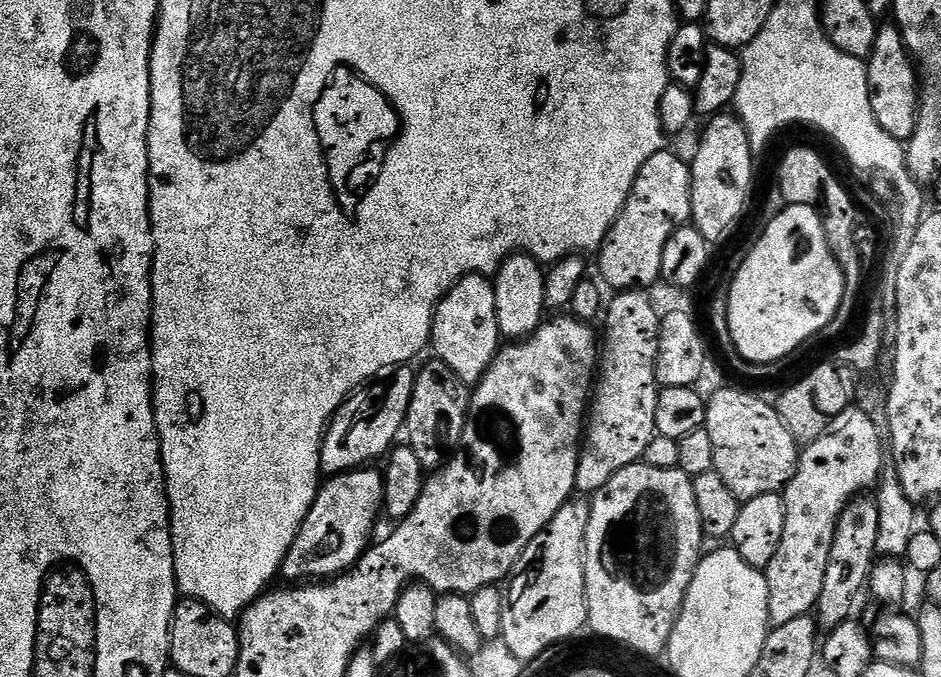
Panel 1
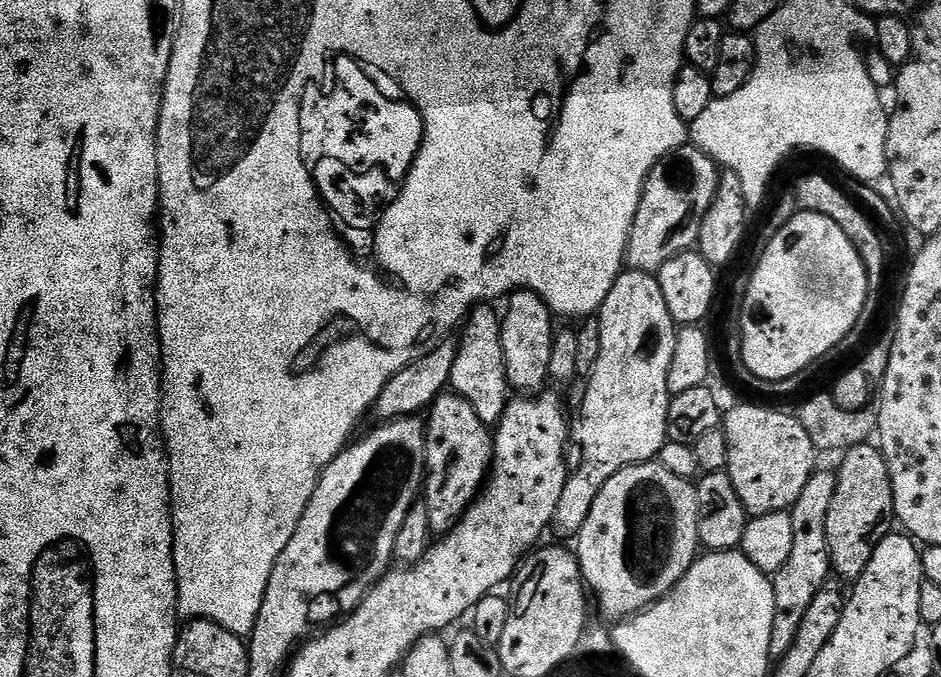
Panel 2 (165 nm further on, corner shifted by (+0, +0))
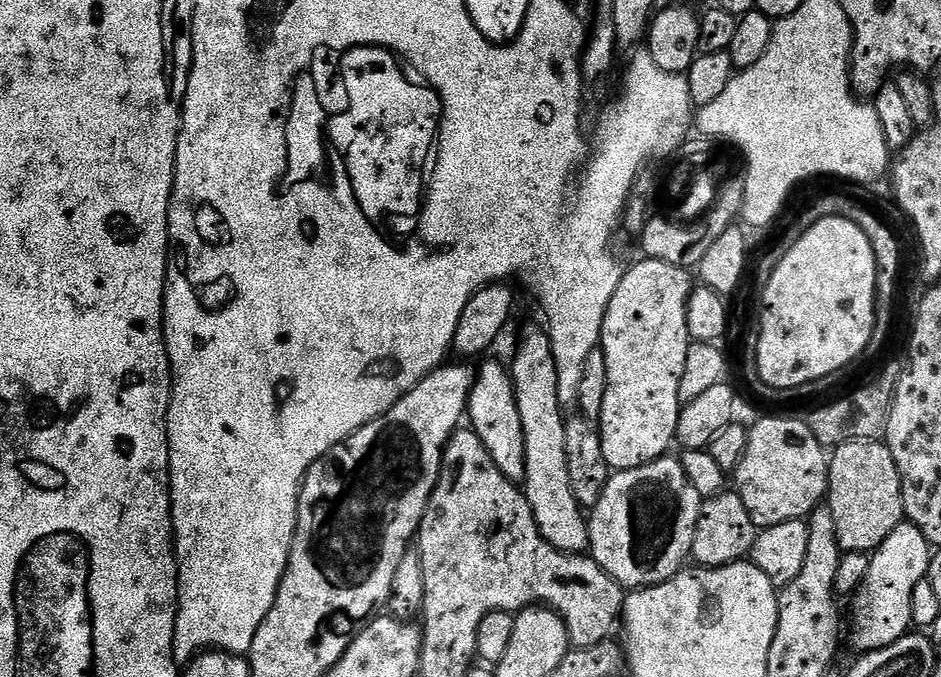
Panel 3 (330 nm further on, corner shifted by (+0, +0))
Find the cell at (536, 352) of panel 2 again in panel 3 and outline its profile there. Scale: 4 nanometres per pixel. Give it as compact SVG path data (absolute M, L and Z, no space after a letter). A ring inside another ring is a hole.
M543 329L530 330L523 336L510 363L510 371L526 439L526 474L522 484L539 532L560 552L583 553L588 548L588 520L570 487L566 465L566 416L562 414L564 408L558 398L552 342Z

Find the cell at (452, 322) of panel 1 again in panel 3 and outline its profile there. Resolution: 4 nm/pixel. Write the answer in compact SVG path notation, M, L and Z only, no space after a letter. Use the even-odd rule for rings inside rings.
M487 360L476 368L476 380L468 394L466 416L469 421L472 419L470 427L478 434L478 438L482 438L482 446L490 450L494 466L498 466L508 480L520 482L526 474L526 439L523 437L522 417L516 405L512 373L498 361Z

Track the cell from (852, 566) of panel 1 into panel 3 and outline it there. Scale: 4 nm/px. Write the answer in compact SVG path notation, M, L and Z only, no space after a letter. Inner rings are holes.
M881 441L846 443L833 449L828 485L826 506L834 517L841 551L871 553L905 519L901 475L888 446Z

